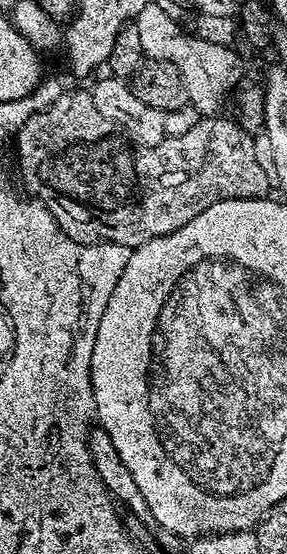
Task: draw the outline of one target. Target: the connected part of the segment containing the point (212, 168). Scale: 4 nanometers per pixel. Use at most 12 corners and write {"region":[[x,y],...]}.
{"region":[[85,88],[18,127],[21,188],[73,241],[163,237],[264,197],[255,134],[138,148]]}

